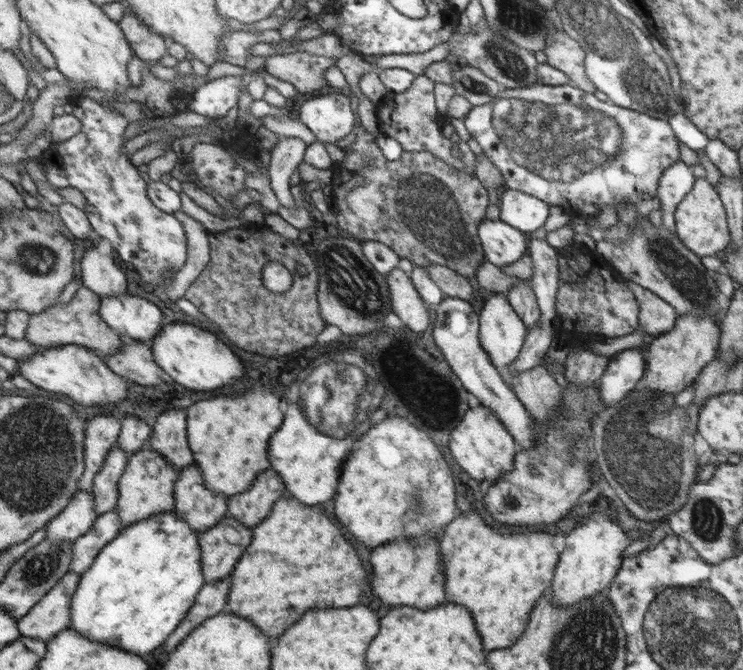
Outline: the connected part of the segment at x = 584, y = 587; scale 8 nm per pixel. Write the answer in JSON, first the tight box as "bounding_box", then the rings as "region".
{"bounding_box":[551,512,630,607],"region":[[[591,512],[587,518],[566,535],[566,546],[558,562],[554,575],[551,598],[558,607],[579,604],[587,598],[597,596],[606,590],[615,580],[622,562],[622,554],[630,544],[624,530],[618,526],[618,520],[608,513]]]}

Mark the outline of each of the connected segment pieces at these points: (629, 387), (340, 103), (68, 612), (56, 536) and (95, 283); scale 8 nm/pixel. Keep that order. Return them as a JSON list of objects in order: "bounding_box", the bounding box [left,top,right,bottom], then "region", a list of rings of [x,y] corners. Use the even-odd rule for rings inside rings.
[{"bounding_box":[600,347,645,406],"region":[[[632,347],[615,354],[600,378],[602,402],[607,406],[622,401],[638,387],[643,378],[645,357],[640,347]]]},{"bounding_box":[300,93,354,144],"region":[[[329,93],[311,95],[300,104],[301,120],[322,144],[336,142],[352,132],[354,114],[350,108],[350,94]]]},{"bounding_box":[19,571,83,641],"region":[[[70,571],[24,618],[19,620],[22,634],[27,637],[51,641],[73,626],[73,601],[81,585],[83,574]]]},{"bounding_box":[46,491,99,542],"region":[[[81,491],[50,524],[46,536],[50,541],[76,542],[86,536],[99,519],[97,498],[94,493]]]},{"bounding_box":[82,246,128,297],"region":[[[97,246],[86,250],[82,267],[82,283],[96,293],[109,297],[128,293],[128,276],[114,256],[104,256]]]}]

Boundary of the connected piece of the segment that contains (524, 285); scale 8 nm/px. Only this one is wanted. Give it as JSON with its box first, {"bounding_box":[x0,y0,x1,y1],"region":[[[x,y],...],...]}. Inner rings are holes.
{"bounding_box":[506,279,541,328],"region":[[[520,279],[520,282],[516,286],[512,286],[512,290],[506,293],[506,296],[512,303],[517,315],[524,320],[525,326],[527,328],[536,328],[541,312],[537,298],[528,282],[530,281]]]}

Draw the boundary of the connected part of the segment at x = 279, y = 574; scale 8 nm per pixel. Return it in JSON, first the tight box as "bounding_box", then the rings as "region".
{"bounding_box":[228,496,366,636],"region":[[[282,496],[269,516],[254,526],[252,532],[254,542],[250,542],[244,556],[237,562],[238,570],[233,570],[228,606],[234,614],[254,622],[266,636],[284,634],[284,630],[300,620],[310,608],[348,608],[360,602],[360,596],[366,594],[366,568],[362,566],[354,544],[350,544],[342,528],[338,528],[338,524],[324,514],[322,506],[306,506],[296,498]]]}

